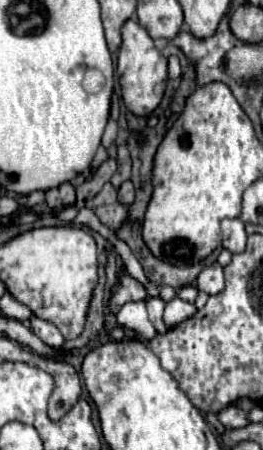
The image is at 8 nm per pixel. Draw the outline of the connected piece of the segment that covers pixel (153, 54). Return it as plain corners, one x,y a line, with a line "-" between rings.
128,19
122,25
122,45
120,45
120,55
118,55
118,71
120,71
120,87
122,87
122,99
124,99
126,109
138,117
150,115
162,99
160,91
164,91
164,87
166,87
168,61
154,47
154,41
146,33
146,29
140,23
136,23
134,19

